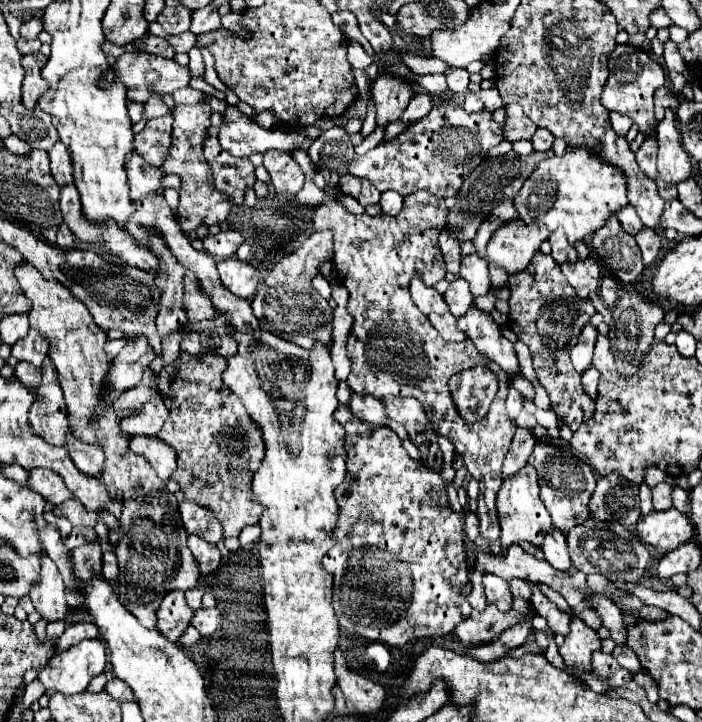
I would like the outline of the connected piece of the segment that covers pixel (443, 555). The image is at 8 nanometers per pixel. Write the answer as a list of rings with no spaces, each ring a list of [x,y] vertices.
[[[340,405],[338,421],[346,429],[344,449],[348,453],[348,475],[336,489],[336,501],[340,505],[338,529],[334,531],[336,545],[326,553],[322,565],[334,575],[332,603],[340,627],[390,647],[402,647],[422,637],[448,635],[460,621],[468,619],[472,607],[460,595],[460,589],[468,581],[462,515],[450,507],[446,481],[422,463],[412,461],[394,431],[358,421],[346,405]]]

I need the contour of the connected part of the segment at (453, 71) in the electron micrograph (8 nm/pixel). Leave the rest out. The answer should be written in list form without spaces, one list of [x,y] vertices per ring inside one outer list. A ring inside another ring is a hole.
[[[448,65],[444,75],[446,75],[448,89],[456,93],[459,101],[464,99],[469,92],[470,74],[463,68]]]

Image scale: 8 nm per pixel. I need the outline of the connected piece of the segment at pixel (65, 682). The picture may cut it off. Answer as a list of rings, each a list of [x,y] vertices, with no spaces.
[[[100,639],[80,641],[64,653],[56,653],[44,669],[40,669],[38,679],[46,689],[56,689],[64,695],[74,695],[86,691],[88,683],[104,673],[108,663],[106,647]]]

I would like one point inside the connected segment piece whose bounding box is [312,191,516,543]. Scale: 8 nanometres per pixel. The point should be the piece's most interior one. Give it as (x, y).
(376, 257)

